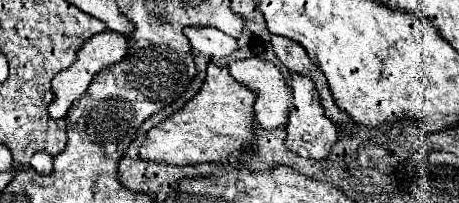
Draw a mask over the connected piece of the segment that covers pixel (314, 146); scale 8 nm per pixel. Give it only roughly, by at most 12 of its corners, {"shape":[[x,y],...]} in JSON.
{"shape":[[290,72],[286,146],[322,160],[338,140],[308,76]]}

